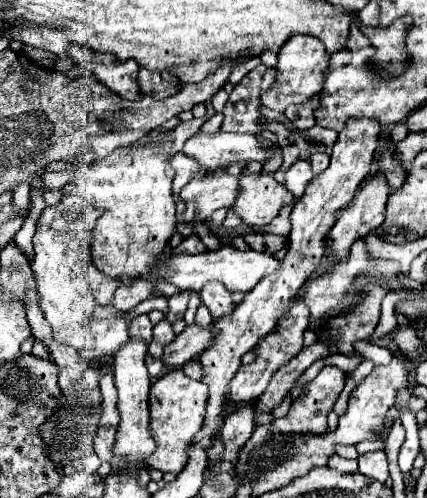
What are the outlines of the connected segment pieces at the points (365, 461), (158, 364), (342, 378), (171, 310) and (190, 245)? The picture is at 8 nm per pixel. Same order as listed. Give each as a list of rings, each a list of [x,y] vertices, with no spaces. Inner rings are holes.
[[[380,450],[380,452],[368,452],[368,454],[362,454],[358,458],[358,472],[368,476],[368,478],[374,478],[378,482],[386,482],[388,480],[388,460],[386,460],[386,454]]]
[[[146,354],[145,364],[148,372],[150,372],[150,378],[158,378],[164,372],[162,360],[150,357],[150,354]]]
[[[324,366],[320,370],[320,374],[308,384],[308,390],[304,390],[304,394],[300,394],[300,398],[296,398],[296,402],[292,402],[288,414],[284,418],[278,418],[270,424],[270,434],[288,434],[288,432],[312,432],[312,434],[324,434],[328,428],[328,412],[332,410],[334,402],[338,400],[342,388],[346,384],[346,374],[336,368],[336,366]]]
[[[182,292],[182,294],[176,294],[168,300],[168,314],[166,314],[166,320],[170,324],[174,324],[176,320],[182,320],[184,318],[184,312],[188,308],[188,296],[190,292]]]
[[[190,234],[188,238],[184,238],[176,248],[172,248],[172,254],[202,254],[208,248],[204,246],[204,242],[198,238],[198,234]]]

